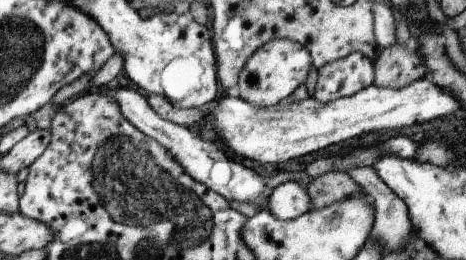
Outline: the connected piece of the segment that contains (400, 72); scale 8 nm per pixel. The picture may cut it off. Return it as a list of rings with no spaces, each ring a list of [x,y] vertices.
[[[399,44],[385,48],[374,62],[374,84],[379,87],[400,90],[425,75],[427,68],[415,44],[411,49]]]

